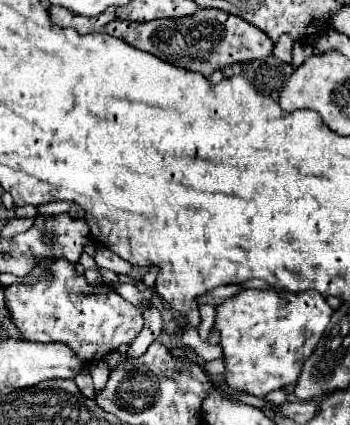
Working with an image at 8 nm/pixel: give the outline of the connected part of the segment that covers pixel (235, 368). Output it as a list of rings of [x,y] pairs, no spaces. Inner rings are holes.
[[[244,289],[242,293],[216,305],[214,331],[220,335],[222,359],[226,363],[224,383],[234,391],[244,391],[264,397],[274,389],[288,389],[296,385],[298,373],[306,357],[310,357],[332,317],[332,307],[314,291],[278,291]]]

